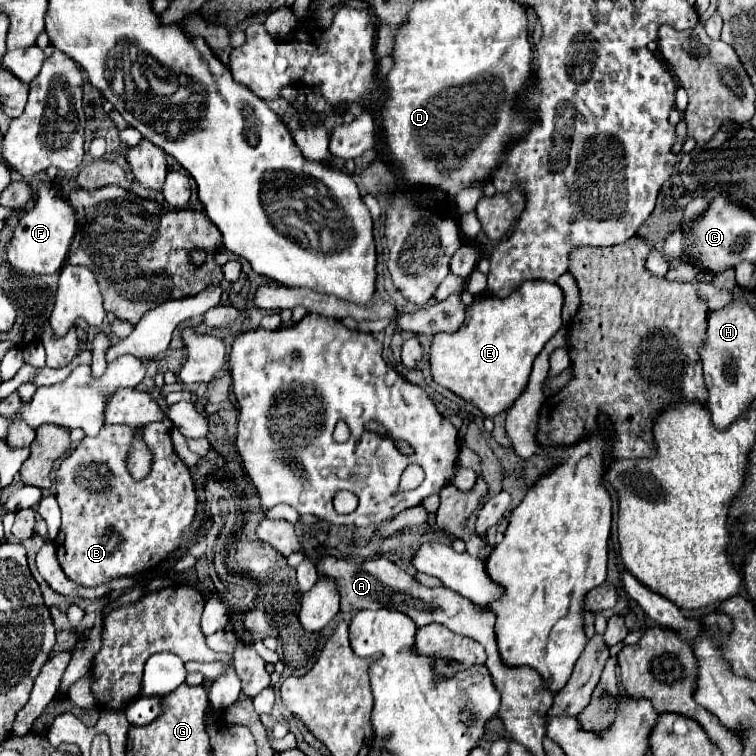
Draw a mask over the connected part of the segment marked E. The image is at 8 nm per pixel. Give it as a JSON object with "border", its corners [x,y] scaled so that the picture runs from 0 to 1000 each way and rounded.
{"border":[[[694,373],[689,381],[671,394],[631,394],[618,407],[618,421],[612,431],[599,442],[578,442],[570,452],[567,463],[567,479],[570,479],[570,497],[573,503],[610,524],[615,532],[626,534],[644,550],[657,550],[660,545],[679,537],[679,532],[689,524],[694,516],[700,497],[702,497],[702,481],[710,474],[710,468],[718,463],[718,458],[737,442],[742,434],[742,407],[745,407],[745,386],[737,376],[729,373]]]}

